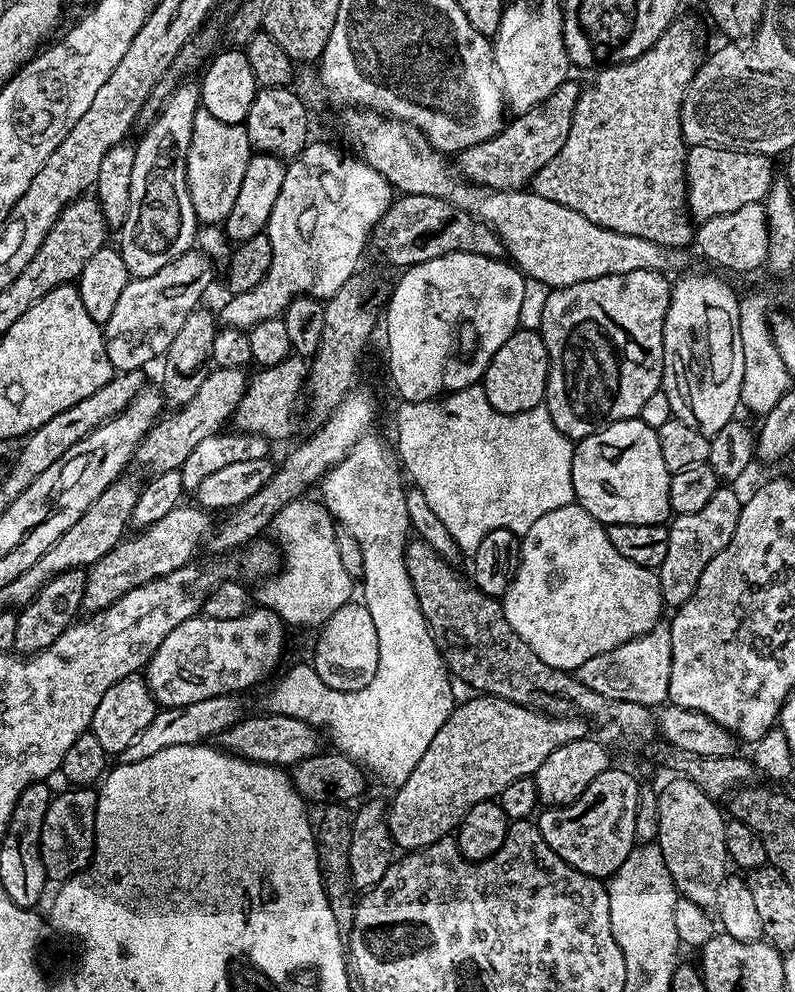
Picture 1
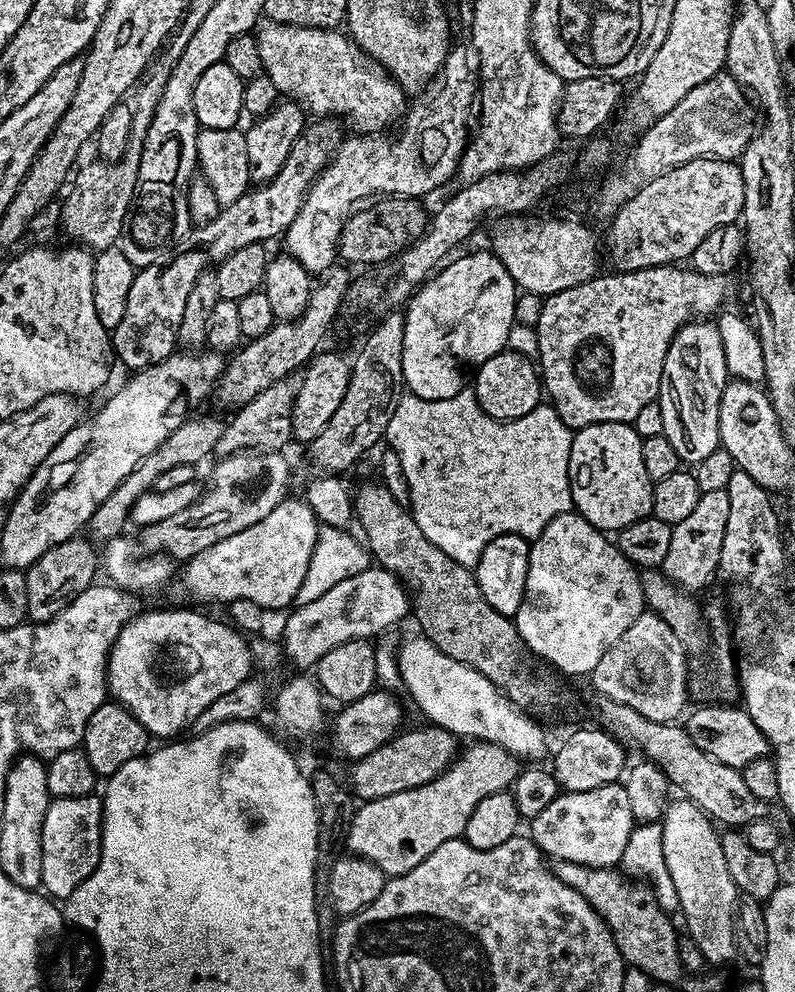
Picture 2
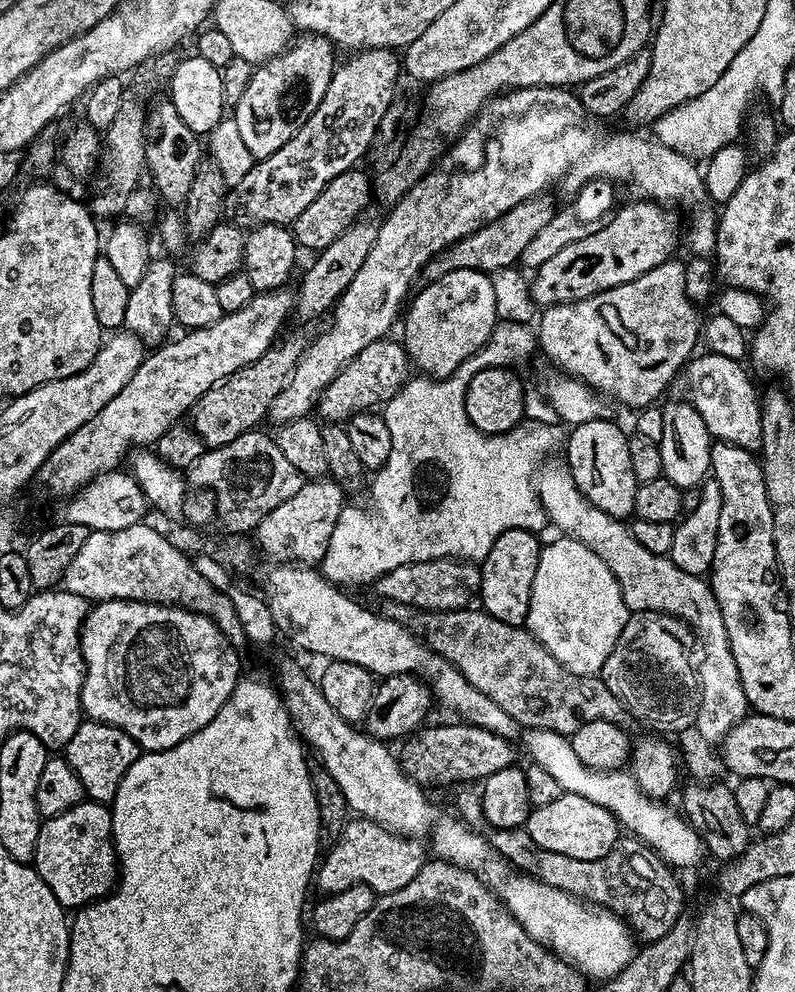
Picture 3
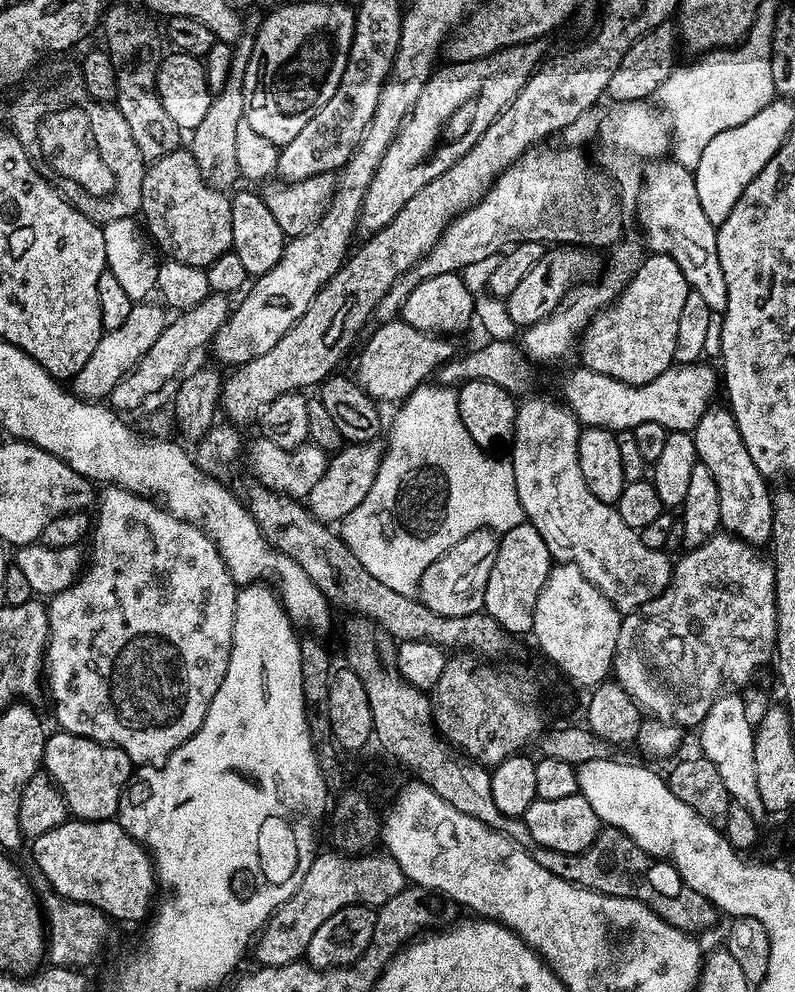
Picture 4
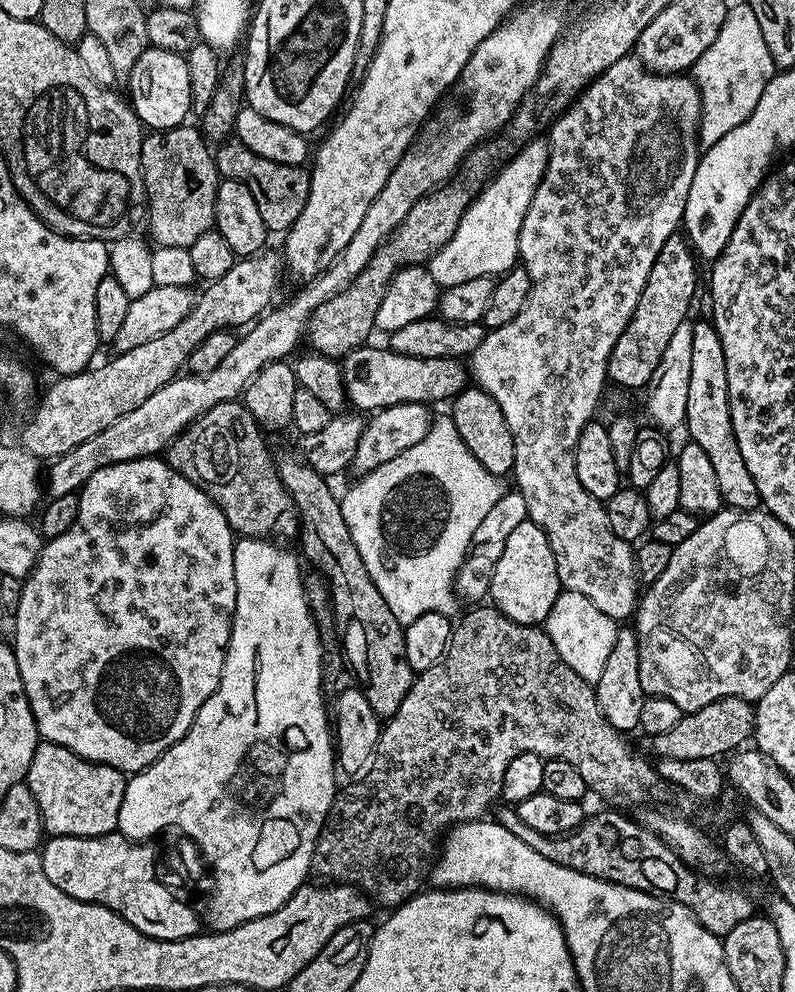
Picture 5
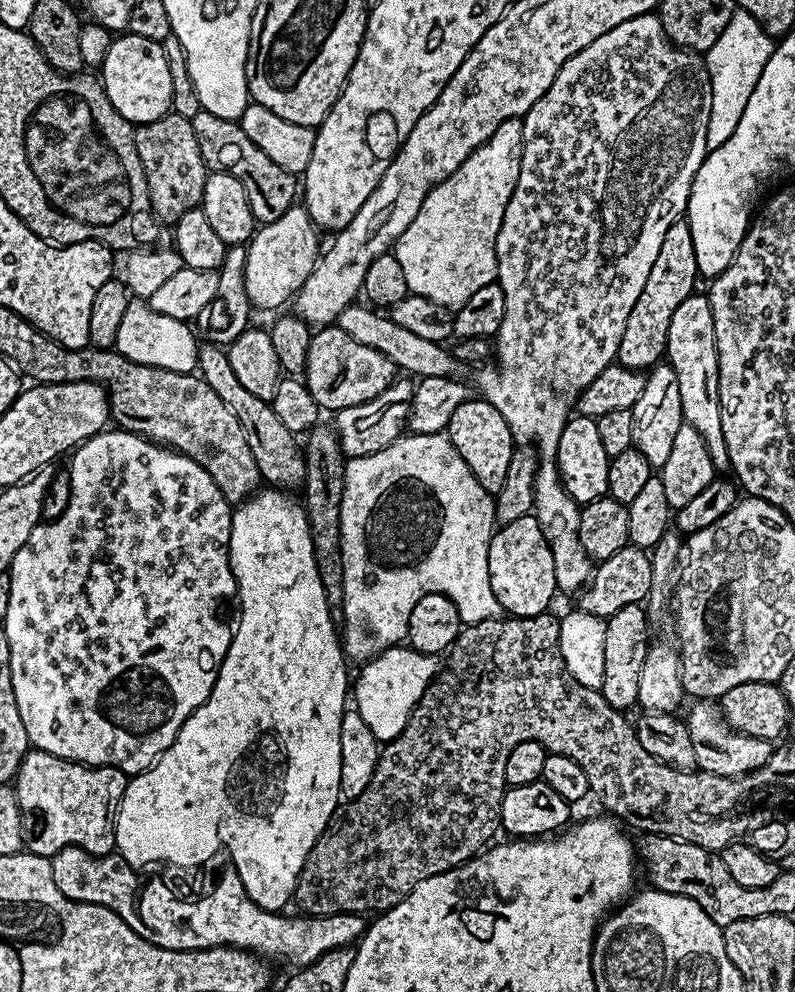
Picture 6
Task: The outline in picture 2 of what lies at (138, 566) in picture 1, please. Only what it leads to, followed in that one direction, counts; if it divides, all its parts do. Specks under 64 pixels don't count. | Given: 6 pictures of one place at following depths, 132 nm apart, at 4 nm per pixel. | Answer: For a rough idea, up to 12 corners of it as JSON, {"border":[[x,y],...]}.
{"border":[[280,452],[215,461],[196,503],[145,524],[145,549],[186,562],[262,522],[288,490]]}

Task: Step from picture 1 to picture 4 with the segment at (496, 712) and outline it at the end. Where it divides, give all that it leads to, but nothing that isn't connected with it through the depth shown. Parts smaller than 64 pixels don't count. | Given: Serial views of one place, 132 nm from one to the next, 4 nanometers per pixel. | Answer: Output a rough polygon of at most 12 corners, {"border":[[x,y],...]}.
{"border":[[321,851],[254,940],[257,965],[307,953],[351,904],[406,886],[390,855]]}

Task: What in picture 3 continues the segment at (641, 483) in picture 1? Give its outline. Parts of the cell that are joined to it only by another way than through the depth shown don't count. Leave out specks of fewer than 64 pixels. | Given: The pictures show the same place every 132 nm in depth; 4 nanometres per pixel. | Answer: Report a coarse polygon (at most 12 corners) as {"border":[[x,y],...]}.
{"border":[[612,420],[567,433],[578,490],[617,518],[634,513],[626,432]]}

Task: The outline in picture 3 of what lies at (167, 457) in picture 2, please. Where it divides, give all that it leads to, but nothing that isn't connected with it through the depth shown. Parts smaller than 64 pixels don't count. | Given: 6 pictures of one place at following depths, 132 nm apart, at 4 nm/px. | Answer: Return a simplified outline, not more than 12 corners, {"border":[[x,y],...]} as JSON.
{"border":[[306,347],[268,348],[198,398],[190,426],[208,448],[265,423]]}

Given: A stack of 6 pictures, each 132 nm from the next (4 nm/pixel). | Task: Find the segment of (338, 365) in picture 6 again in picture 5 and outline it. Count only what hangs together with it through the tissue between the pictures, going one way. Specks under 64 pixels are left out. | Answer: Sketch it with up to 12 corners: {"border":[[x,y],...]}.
{"border":[[361,346],[342,360],[364,414],[435,406],[469,383],[463,359]]}

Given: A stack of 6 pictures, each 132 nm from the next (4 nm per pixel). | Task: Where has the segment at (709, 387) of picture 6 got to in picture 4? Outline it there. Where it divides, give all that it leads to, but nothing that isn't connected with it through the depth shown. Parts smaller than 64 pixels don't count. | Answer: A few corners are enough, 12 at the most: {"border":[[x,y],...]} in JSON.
{"border":[[713,406],[691,433],[718,482],[720,527],[764,546],[769,481],[736,419]]}

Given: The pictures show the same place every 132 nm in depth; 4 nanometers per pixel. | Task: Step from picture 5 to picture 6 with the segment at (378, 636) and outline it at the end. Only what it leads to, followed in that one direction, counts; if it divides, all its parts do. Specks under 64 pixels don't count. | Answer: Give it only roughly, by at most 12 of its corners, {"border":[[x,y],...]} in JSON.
{"border":[[201,343],[200,379],[234,410],[261,477],[299,489],[297,433],[238,382],[221,345]]}

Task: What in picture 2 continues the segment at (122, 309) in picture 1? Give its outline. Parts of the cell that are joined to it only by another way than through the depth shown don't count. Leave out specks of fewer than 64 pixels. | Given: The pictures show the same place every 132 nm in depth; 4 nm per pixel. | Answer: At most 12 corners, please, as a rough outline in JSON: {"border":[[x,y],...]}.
{"border":[[305,125],[272,180],[223,205],[208,248],[137,271],[110,348],[162,362],[204,260],[283,235],[344,139]]}

